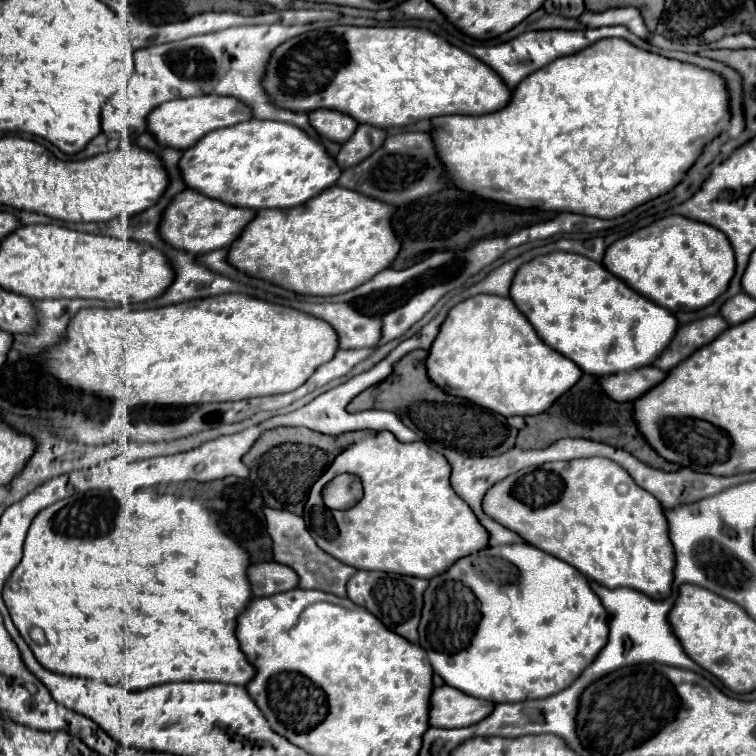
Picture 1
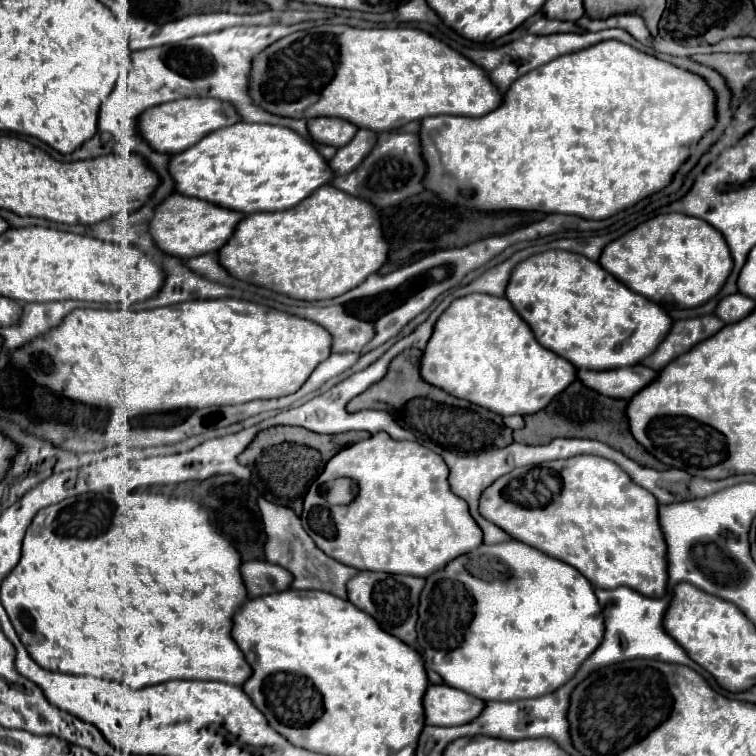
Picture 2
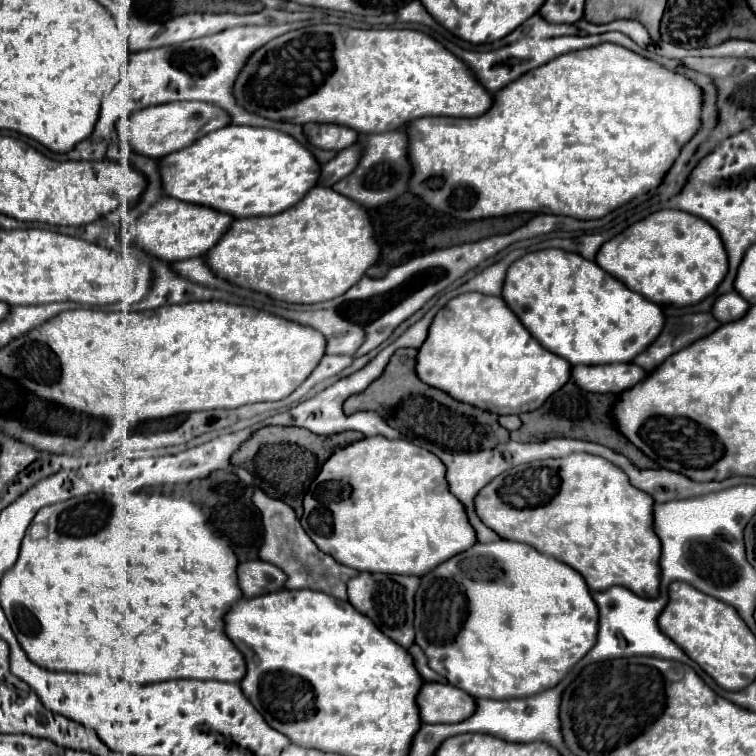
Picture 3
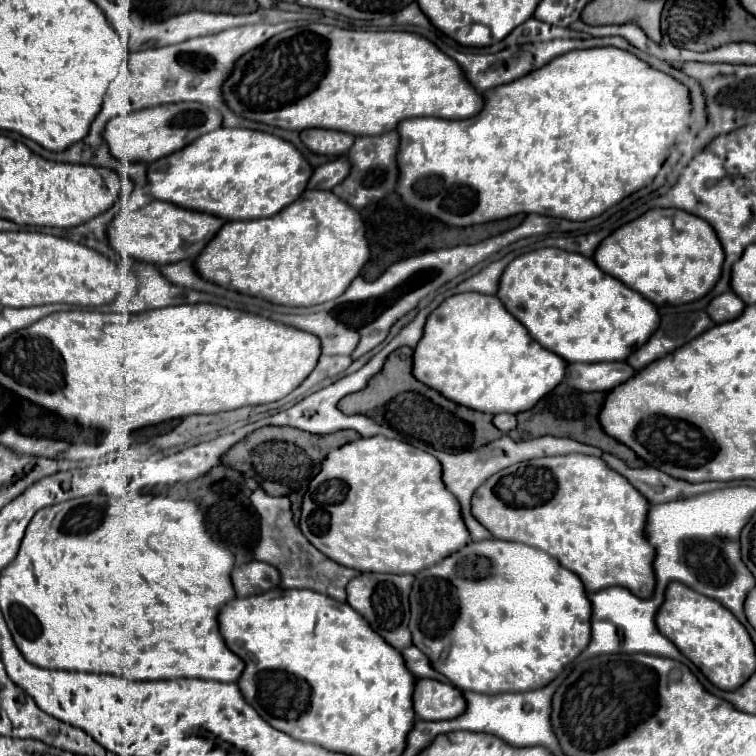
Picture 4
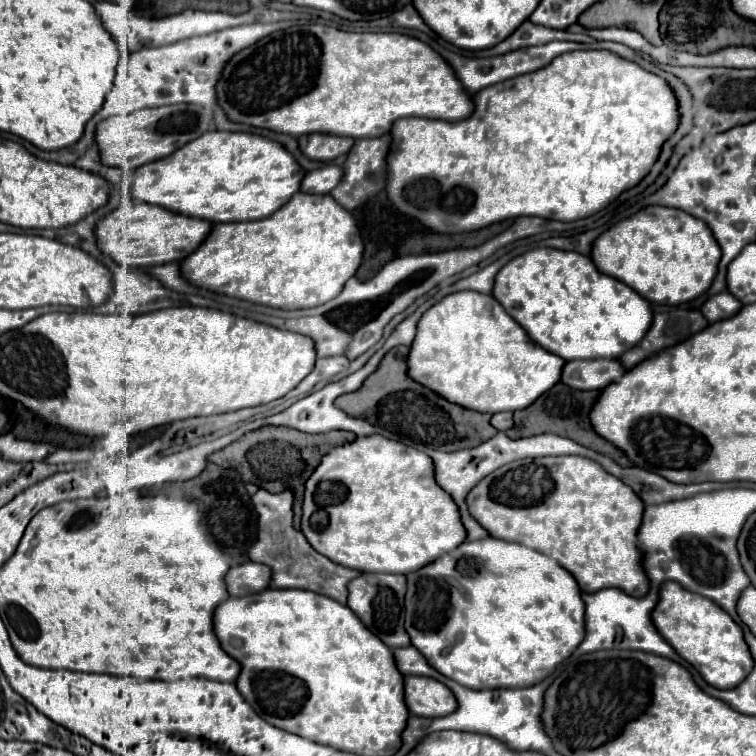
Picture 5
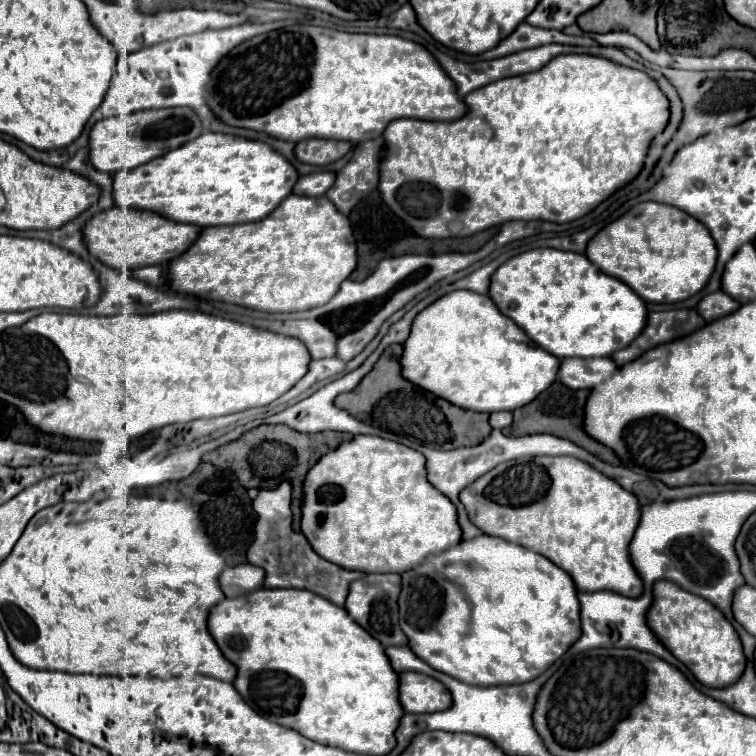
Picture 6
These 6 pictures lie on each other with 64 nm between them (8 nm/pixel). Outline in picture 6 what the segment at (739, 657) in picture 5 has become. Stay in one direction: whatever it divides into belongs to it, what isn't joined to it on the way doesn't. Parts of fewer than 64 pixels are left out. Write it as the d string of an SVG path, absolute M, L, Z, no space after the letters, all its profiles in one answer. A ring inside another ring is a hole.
M668 580L654 584L654 602L646 614L646 624L654 636L696 676L698 682L712 688L722 688L736 682L744 668L744 652L732 624L704 598L680 590Z

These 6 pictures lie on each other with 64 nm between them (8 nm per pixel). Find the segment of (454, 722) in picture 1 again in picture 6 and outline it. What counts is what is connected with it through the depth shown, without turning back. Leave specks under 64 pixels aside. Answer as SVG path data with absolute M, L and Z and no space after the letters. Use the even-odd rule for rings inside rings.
M402 672L398 674L398 698L404 712L438 712L450 708L450 692L436 678L418 674L418 672Z

